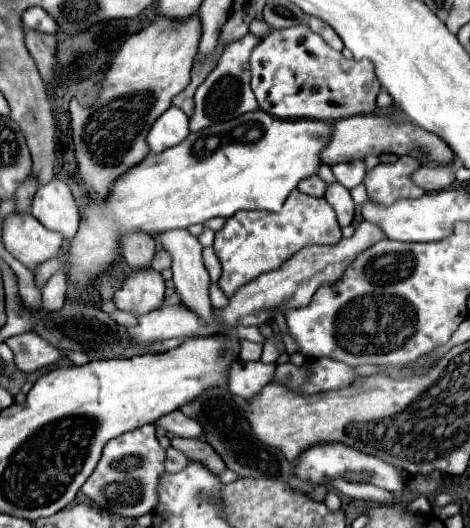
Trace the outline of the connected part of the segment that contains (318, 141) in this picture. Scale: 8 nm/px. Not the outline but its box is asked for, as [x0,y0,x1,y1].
[67,110,333,288]

